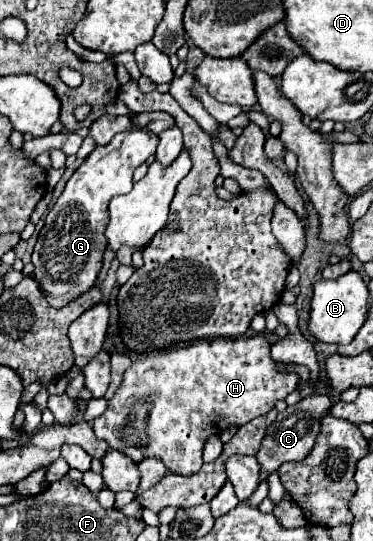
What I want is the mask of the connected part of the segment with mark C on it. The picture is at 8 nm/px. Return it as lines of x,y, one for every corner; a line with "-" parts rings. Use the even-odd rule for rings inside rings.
311,394
305,396
301,402
287,406
283,412
277,414
277,420
273,424
269,424
267,434
261,442
261,448
257,452
257,462
261,466
261,472
273,474
283,462
299,462
307,456
307,452
313,448
315,444
315,436
319,434
319,420
325,412
329,412
331,408
331,400
325,394

